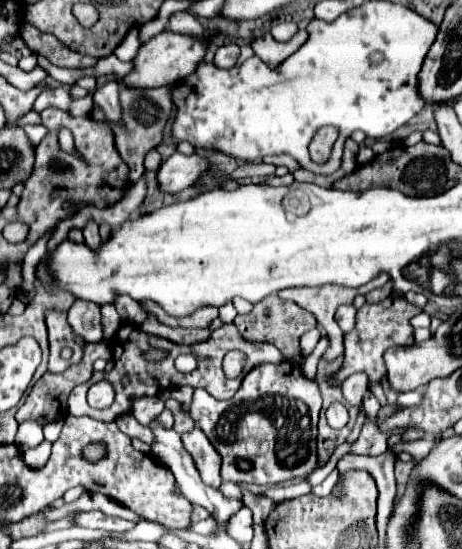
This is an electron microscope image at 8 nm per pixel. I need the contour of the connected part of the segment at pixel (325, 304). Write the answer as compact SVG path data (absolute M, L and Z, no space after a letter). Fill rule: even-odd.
M380 275L376 281L370 281L368 285L360 287L360 289L348 289L348 287L332 287L332 285L324 285L324 287L298 287L298 289L284 289L278 293L280 299L284 301L294 301L296 305L300 305L302 309L310 311L316 321L326 329L328 337L330 337L330 349L322 355L322 359L336 359L338 355L342 355L342 329L336 327L334 321L334 313L340 305L352 305L356 295L366 295L372 289L382 287L388 281L386 275Z

